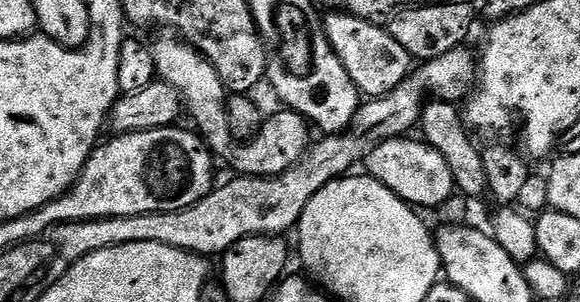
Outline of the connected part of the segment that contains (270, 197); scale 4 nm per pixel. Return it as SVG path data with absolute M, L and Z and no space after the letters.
M464 46L462 48L458 48L457 50L449 50L449 54L441 54L441 58L433 58L432 60L424 60L422 63L418 65L410 74L408 74L405 79L398 84L396 88L393 90L389 90L389 94L385 94L384 96L376 96L374 98L367 98L362 101L359 105L359 109L357 110L357 114L353 118L353 122L347 127L344 132L338 132L336 136L328 136L324 135L323 140L317 141L317 139L310 145L304 155L300 158L299 161L293 167L285 170L284 173L279 176L271 176L271 177L263 177L263 176L245 176L245 175L236 175L233 179L228 182L228 184L220 183L218 186L212 188L211 192L205 198L201 198L201 202L197 202L193 206L189 206L185 210L173 210L172 212L154 212L153 214L133 214L132 216L118 216L117 218L101 218L100 220L82 220L81 222L69 222L68 224L54 224L52 228L49 230L45 230L45 234L41 234L37 237L37 242L34 244L39 244L39 242L45 242L45 244L41 244L41 246L37 246L37 252L35 254L39 254L37 256L37 266L43 266L43 270L47 272L47 270L53 270L53 272L49 272L47 274L47 280L50 284L55 284L59 279L66 274L73 267L73 265L78 262L81 258L85 258L85 254L93 254L97 250L105 250L106 248L112 248L113 246L125 246L129 242L161 242L165 246L169 246L170 248L180 248L181 250L185 250L186 252L193 252L196 256L205 256L208 258L218 257L220 254L228 252L232 248L234 244L237 242L241 242L245 238L249 238L250 236L278 236L282 237L283 232L287 232L296 227L299 223L299 219L301 218L301 214L305 210L305 206L309 206L309 202L316 196L319 191L321 191L324 186L326 186L329 182L333 182L334 180L340 179L348 173L352 171L351 168L354 164L362 165L364 161L366 161L367 156L370 152L375 150L377 146L381 146L381 142L387 142L389 140L397 140L408 135L407 132L410 130L414 124L418 125L420 123L421 117L423 115L423 105L427 103L429 98L434 98L437 100L450 100L452 102L463 102L470 97L471 93L475 91L477 87L477 56L473 51L470 52L470 47Z

